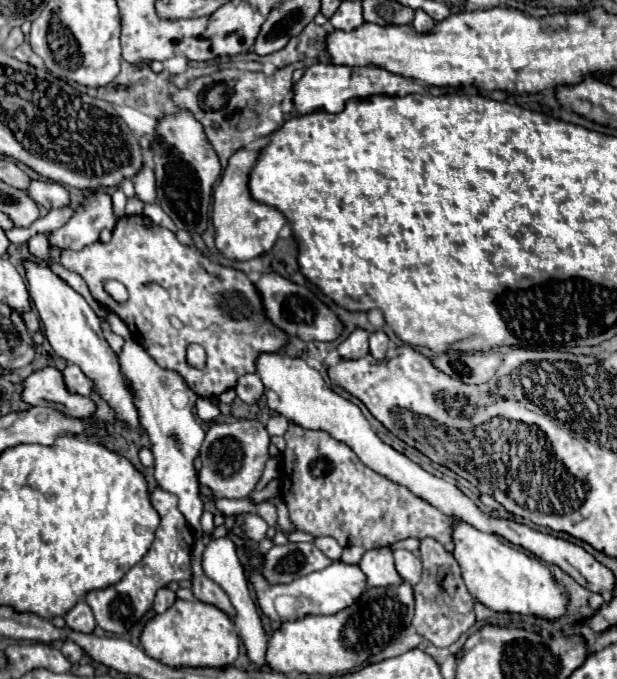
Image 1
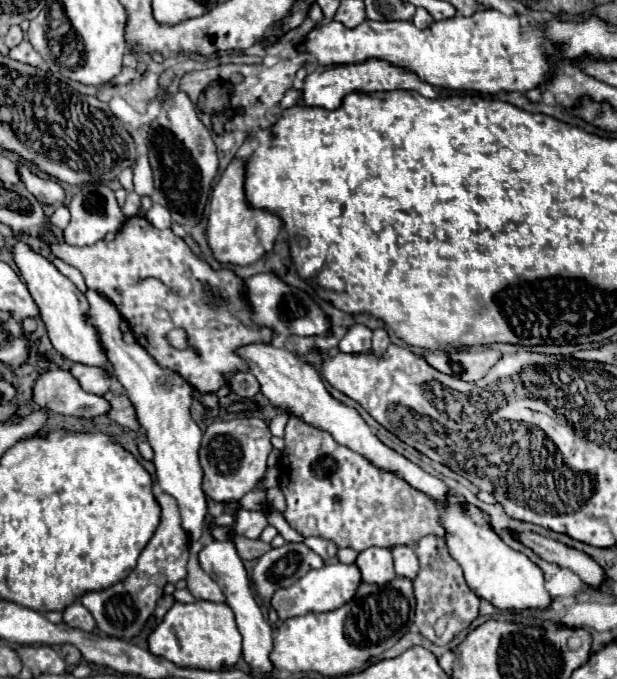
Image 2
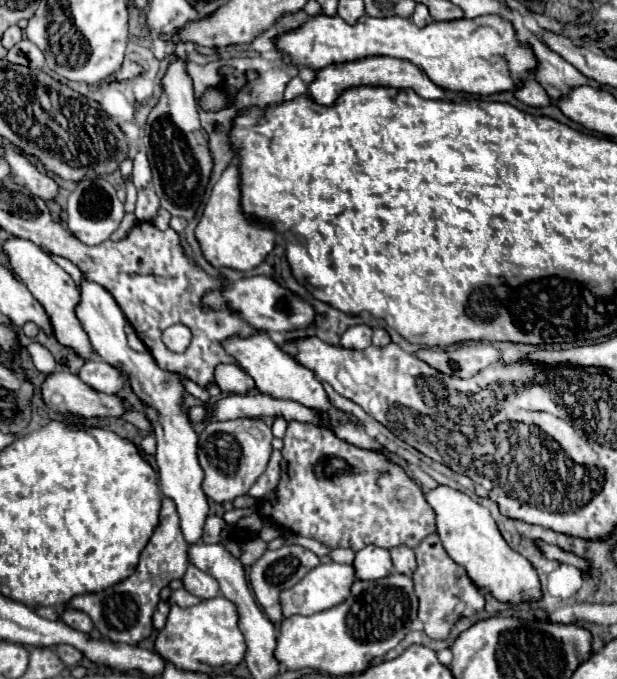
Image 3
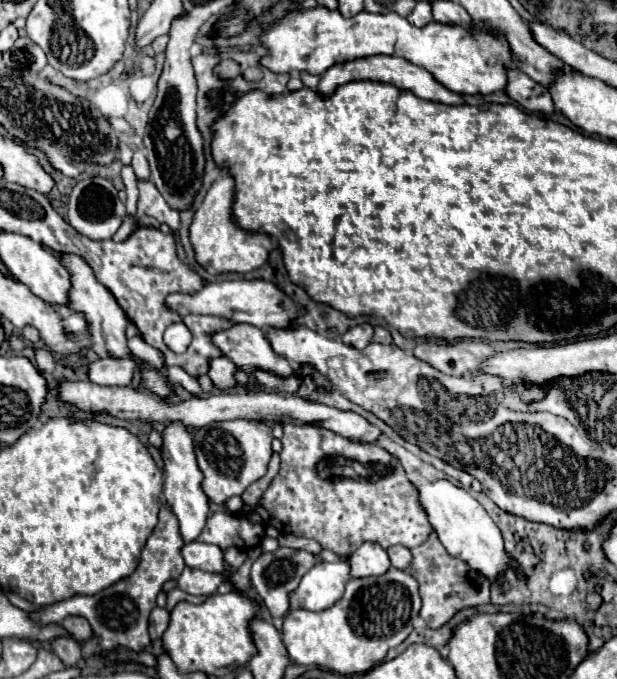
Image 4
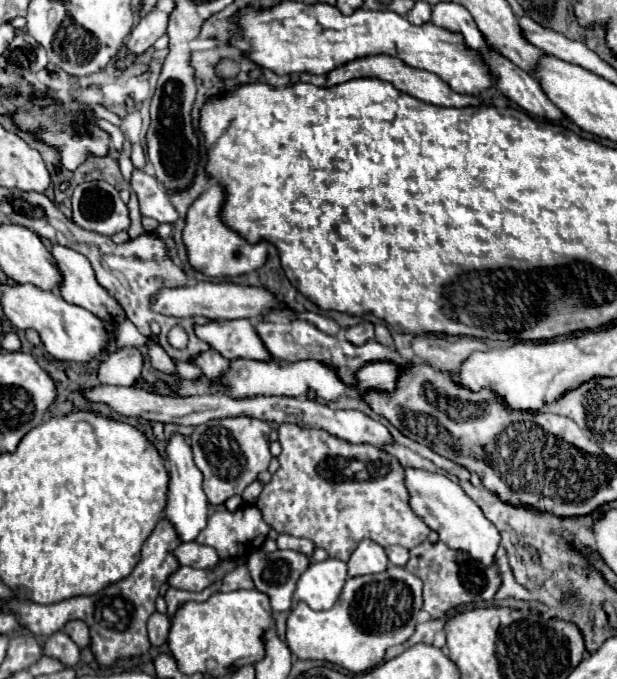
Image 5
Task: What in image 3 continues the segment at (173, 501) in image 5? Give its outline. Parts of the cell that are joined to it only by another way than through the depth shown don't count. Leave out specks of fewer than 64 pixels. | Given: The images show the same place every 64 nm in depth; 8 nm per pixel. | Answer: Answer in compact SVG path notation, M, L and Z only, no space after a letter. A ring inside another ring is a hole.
M82 280L80 286L80 304L76 308L84 330L90 336L94 352L100 360L112 364L130 384L132 392L140 400L148 422L152 424L152 436L156 438L156 464L158 464L158 484L164 496L176 502L180 514L182 534L188 544L196 544L202 538L204 522L208 518L208 500L200 488L204 472L198 464L198 434L194 424L188 420L188 414L182 408L184 400L184 382L176 372L158 368L154 358L148 352L136 352L126 344L126 318L108 290L100 284Z

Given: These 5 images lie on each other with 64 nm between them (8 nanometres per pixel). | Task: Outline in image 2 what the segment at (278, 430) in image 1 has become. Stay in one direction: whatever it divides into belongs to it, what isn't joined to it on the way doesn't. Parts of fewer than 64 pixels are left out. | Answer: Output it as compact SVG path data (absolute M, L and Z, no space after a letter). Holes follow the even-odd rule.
M278 414L274 420L270 420L270 424L268 424L268 428L270 428L270 432L274 434L274 436L284 436L284 426L286 426L286 422L288 422L288 414Z

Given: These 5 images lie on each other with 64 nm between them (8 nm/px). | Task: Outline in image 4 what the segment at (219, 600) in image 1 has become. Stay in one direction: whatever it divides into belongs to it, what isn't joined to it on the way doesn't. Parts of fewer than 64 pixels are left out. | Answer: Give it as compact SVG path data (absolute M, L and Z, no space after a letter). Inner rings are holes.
M184 568L184 572L178 576L178 588L194 596L212 596L216 594L220 584L222 576L202 572L196 568Z

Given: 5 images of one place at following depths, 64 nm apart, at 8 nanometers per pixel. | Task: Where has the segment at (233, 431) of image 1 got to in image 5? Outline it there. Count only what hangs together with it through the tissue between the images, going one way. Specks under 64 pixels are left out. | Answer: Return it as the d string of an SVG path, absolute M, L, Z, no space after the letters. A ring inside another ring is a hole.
M220 418L196 426L190 436L194 450L194 462L204 474L204 492L210 504L224 504L230 496L242 494L242 490L264 472L272 460L270 454L270 424L256 418Z

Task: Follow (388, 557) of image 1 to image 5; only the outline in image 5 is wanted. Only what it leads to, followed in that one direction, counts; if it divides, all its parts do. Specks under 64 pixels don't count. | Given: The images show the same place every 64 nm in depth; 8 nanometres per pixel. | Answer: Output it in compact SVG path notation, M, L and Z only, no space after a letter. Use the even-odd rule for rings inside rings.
M362 540L348 560L348 576L378 574L388 568L388 556L384 548L372 540Z

